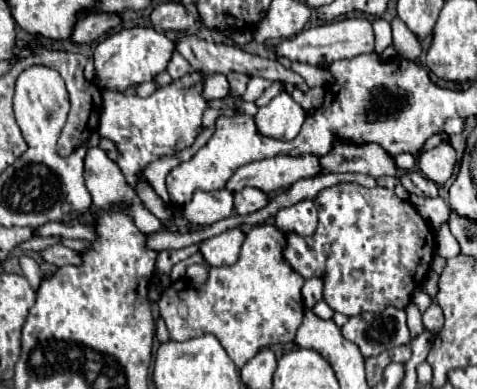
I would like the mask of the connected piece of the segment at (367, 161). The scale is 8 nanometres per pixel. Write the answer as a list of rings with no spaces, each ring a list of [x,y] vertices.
[[[335,141],[335,147],[329,155],[321,157],[319,159],[319,165],[323,165],[323,173],[317,173],[317,175],[325,175],[325,173],[367,173],[371,177],[381,177],[381,175],[395,175],[395,161],[391,155],[387,155],[379,145],[351,145],[351,143],[345,143],[345,141]]]

